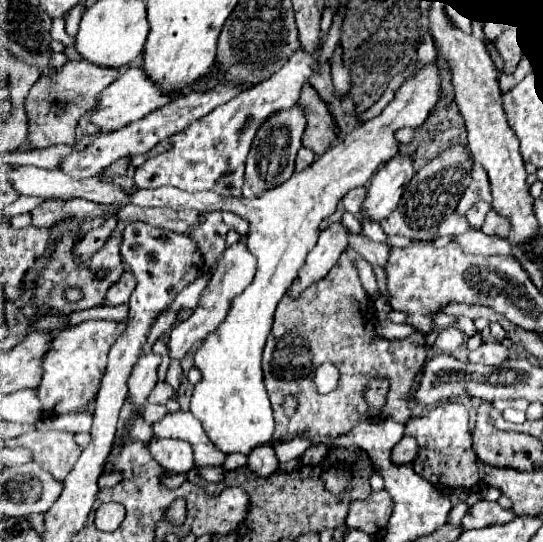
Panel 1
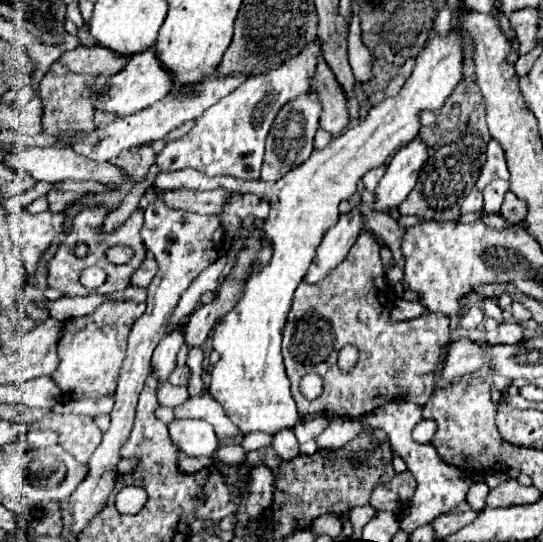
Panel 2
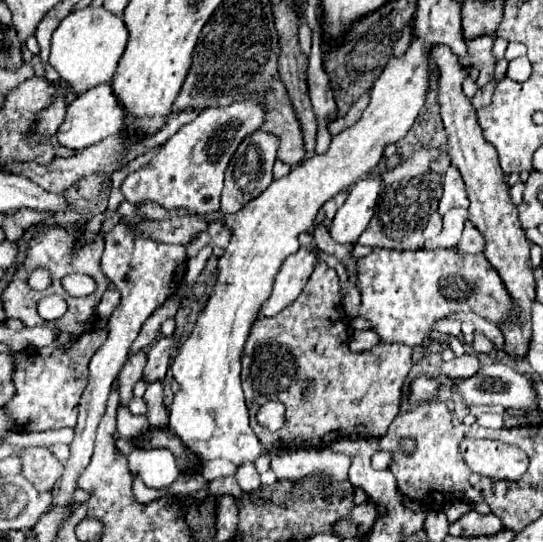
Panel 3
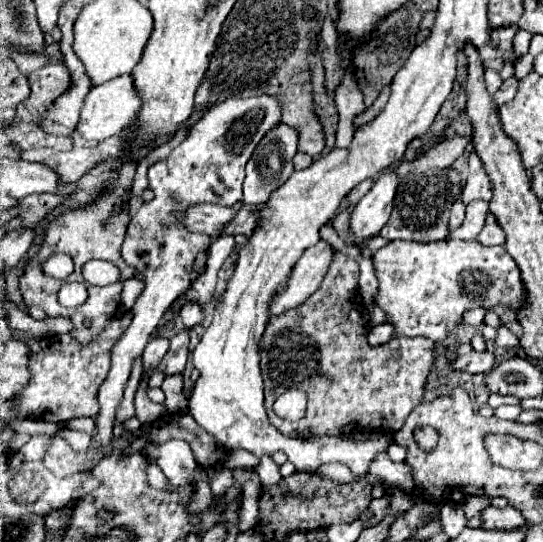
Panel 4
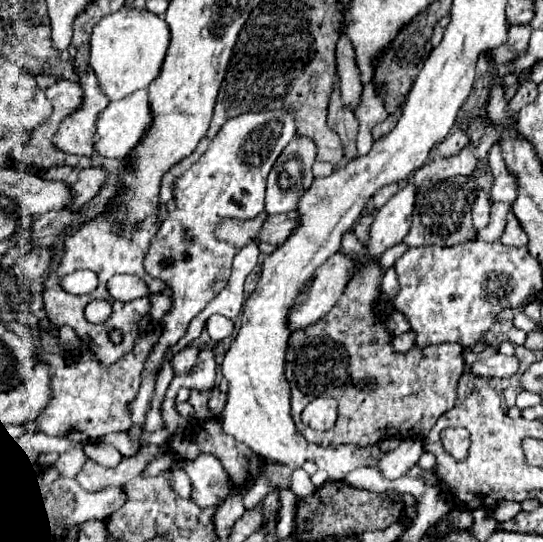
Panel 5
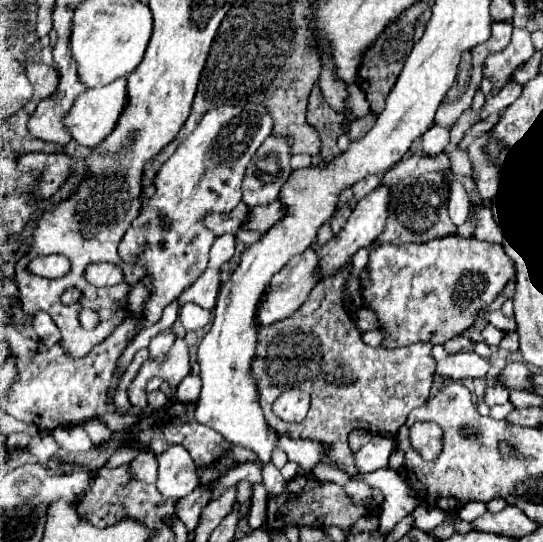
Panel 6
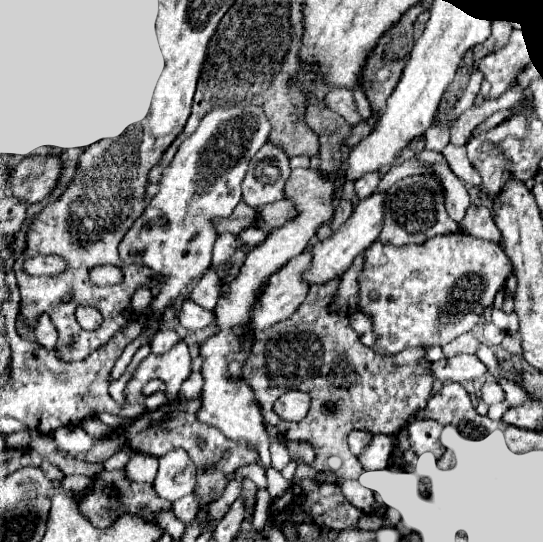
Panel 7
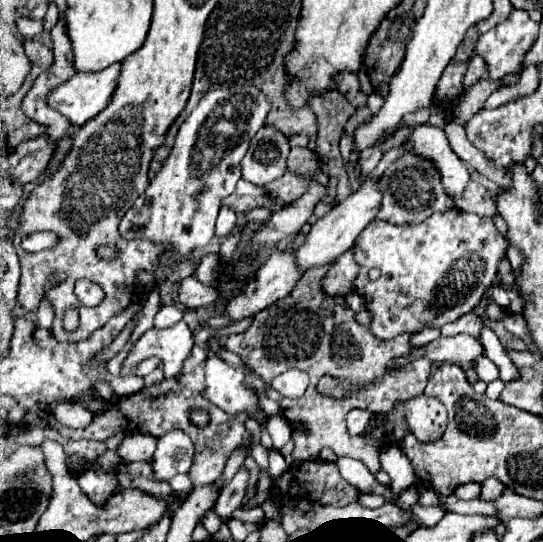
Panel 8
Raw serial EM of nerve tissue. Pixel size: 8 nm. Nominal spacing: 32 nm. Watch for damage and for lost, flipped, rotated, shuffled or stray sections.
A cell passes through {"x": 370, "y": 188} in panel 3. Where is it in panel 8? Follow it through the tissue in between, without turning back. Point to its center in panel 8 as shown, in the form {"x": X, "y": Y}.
{"x": 336, "y": 234}

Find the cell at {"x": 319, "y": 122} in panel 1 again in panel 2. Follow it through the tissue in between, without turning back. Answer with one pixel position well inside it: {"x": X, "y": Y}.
{"x": 335, "y": 104}

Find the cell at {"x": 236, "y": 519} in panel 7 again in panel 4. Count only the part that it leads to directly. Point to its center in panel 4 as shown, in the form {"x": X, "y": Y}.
{"x": 213, "y": 539}

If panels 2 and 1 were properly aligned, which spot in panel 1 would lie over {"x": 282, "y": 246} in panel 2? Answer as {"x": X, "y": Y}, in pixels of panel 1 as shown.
{"x": 263, "y": 265}

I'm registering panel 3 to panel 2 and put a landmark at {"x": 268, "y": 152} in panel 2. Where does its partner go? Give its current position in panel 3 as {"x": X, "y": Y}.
{"x": 228, "y": 182}

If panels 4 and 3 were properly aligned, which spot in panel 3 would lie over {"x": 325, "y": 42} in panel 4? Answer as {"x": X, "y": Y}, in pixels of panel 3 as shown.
{"x": 301, "y": 52}

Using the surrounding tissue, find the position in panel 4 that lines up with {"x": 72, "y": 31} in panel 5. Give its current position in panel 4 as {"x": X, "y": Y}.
{"x": 55, "y": 15}

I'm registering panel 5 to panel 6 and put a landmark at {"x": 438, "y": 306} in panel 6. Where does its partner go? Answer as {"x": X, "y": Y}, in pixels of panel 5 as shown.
{"x": 464, "y": 309}

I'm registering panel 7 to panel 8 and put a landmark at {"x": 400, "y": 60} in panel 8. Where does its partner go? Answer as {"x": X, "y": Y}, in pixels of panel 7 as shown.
{"x": 399, "y": 82}

